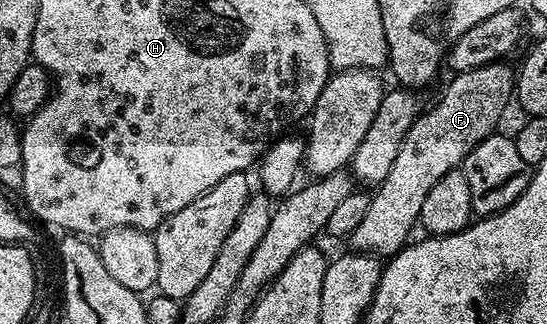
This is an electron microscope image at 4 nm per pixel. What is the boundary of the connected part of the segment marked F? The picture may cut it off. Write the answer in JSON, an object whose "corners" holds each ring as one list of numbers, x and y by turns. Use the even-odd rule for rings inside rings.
{"corners":[[501,61,499,63,487,63,481,67,471,67,469,71,455,72,451,77,452,80,444,87,444,92,440,95,440,100,433,105,432,108,421,110,420,116,414,121,414,125,410,125,410,133,406,133,406,137,402,141,402,149,398,149,398,157,394,157,394,165,390,165,390,173,386,173,386,177,375,188,372,200,370,201,370,209,366,209,366,217,362,217,361,223,358,225,358,229,354,229,350,236,351,250,363,251,365,253,371,253,377,257,391,257,405,246,413,238,412,230,417,230,420,214,422,213,422,205,426,201,426,193,430,193,430,189,434,189,434,185,438,181,442,181,442,177,446,177,446,173,457,170,463,164,464,158,472,152,472,150,480,144,482,141,486,141,486,137,497,134,498,128,496,127,500,123,500,118,508,111,508,102,511,104,514,99,514,92,516,89,516,75,508,68,507,62]]}

